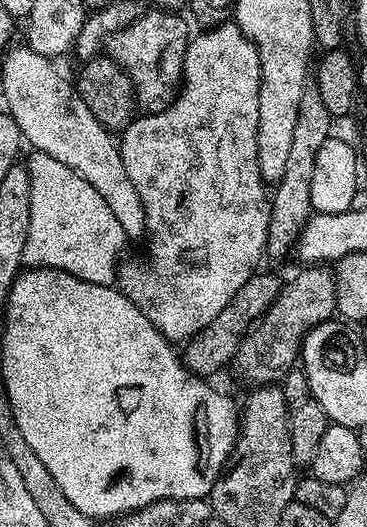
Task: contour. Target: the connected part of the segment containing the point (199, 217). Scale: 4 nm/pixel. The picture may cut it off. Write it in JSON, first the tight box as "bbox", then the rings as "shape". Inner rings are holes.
{"bbox":[116,20,271,343],"shape":[[[229,20],[190,37],[177,99],[163,112],[134,117],[128,128],[120,131],[123,168],[145,205],[149,262],[124,263],[116,281],[121,293],[139,307],[168,342],[184,343],[207,328],[227,308],[227,300],[260,267],[261,257],[266,257],[271,194],[261,174],[257,151],[260,87],[259,52],[236,21]]]}

